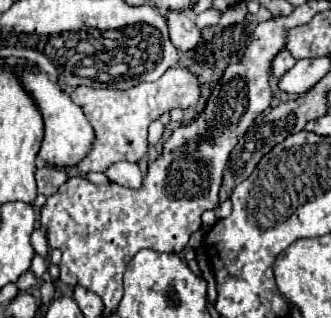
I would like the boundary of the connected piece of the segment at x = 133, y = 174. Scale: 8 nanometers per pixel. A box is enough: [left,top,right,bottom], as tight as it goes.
[106,161,142,189]

